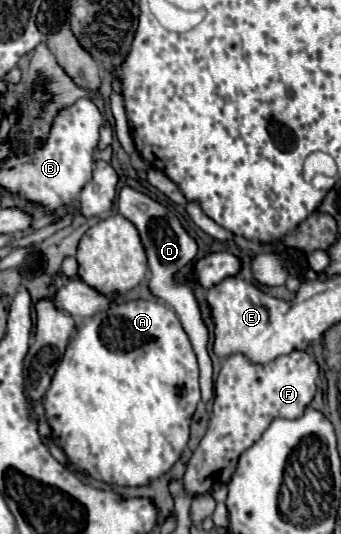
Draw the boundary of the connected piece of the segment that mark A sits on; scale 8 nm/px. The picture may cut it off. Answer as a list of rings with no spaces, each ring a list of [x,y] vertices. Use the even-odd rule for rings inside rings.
[[[131,300],[131,302],[123,302],[123,304],[115,304],[103,312],[97,312],[93,316],[89,316],[81,328],[75,330],[75,334],[69,338],[67,350],[63,354],[63,360],[59,362],[53,378],[51,378],[51,386],[45,394],[45,414],[47,414],[47,422],[53,430],[53,438],[57,440],[57,444],[61,446],[61,450],[65,452],[65,456],[69,458],[71,464],[75,464],[79,470],[87,472],[91,478],[107,482],[107,484],[117,484],[117,486],[139,486],[139,484],[147,484],[153,478],[159,478],[161,474],[165,474],[181,456],[183,448],[187,446],[189,440],[189,424],[193,418],[193,412],[199,404],[199,366],[197,366],[197,358],[195,352],[191,348],[191,342],[187,340],[187,334],[177,318],[177,314],[165,306],[163,302],[157,300]]]

